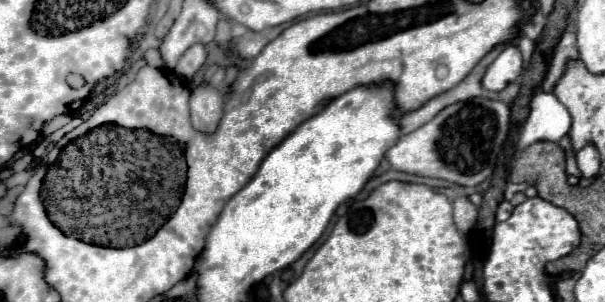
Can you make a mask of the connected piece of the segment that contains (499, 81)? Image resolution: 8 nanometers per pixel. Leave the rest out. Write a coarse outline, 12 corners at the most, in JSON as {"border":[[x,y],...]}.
{"border":[[518,47],[504,49],[486,69],[482,87],[502,91],[522,73]]}

